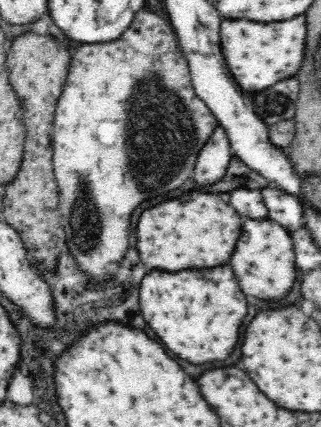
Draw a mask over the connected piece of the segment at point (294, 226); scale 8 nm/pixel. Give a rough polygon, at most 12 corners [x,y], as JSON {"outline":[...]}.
{"outline":[[262,188],[269,220],[294,234],[304,228],[298,195]]}

